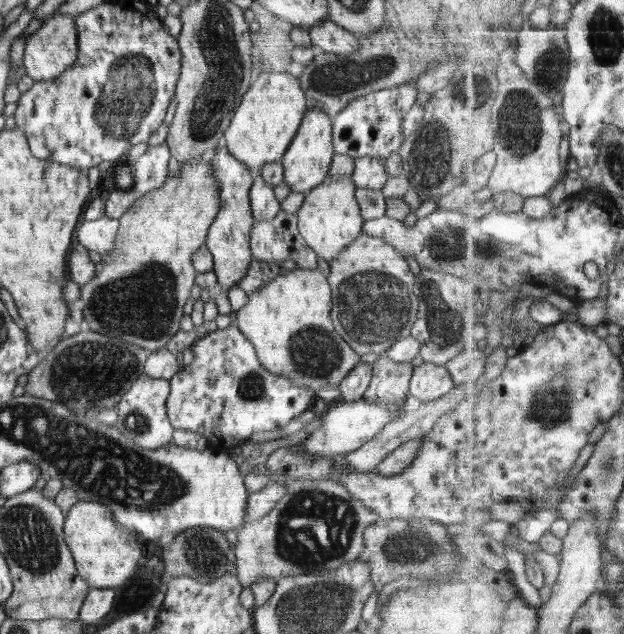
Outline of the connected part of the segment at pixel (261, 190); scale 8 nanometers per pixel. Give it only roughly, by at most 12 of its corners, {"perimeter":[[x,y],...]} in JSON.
{"perimeter":[[255,173],[249,201],[255,220],[271,221],[280,209],[274,186]]}

